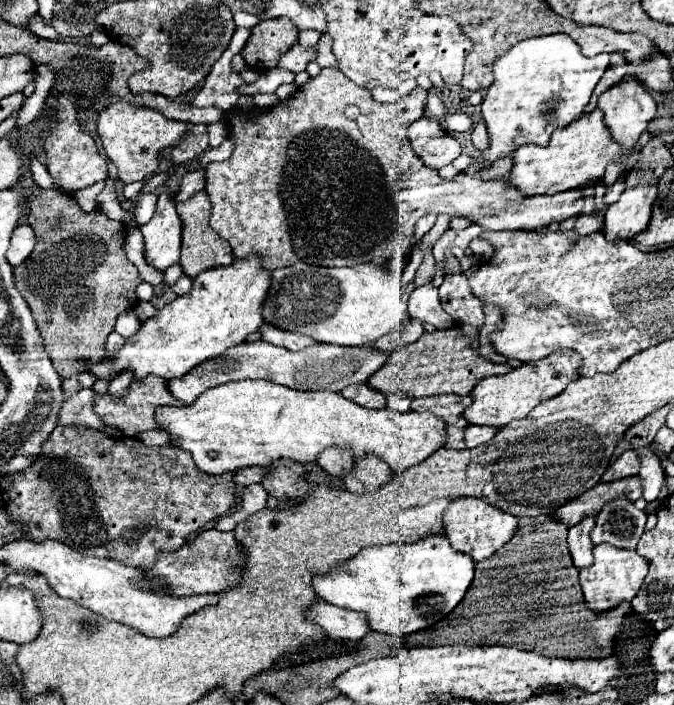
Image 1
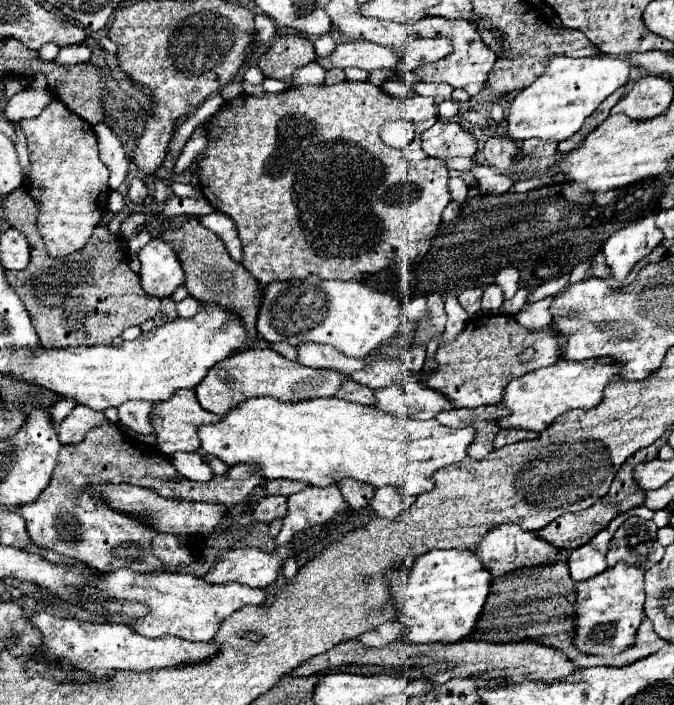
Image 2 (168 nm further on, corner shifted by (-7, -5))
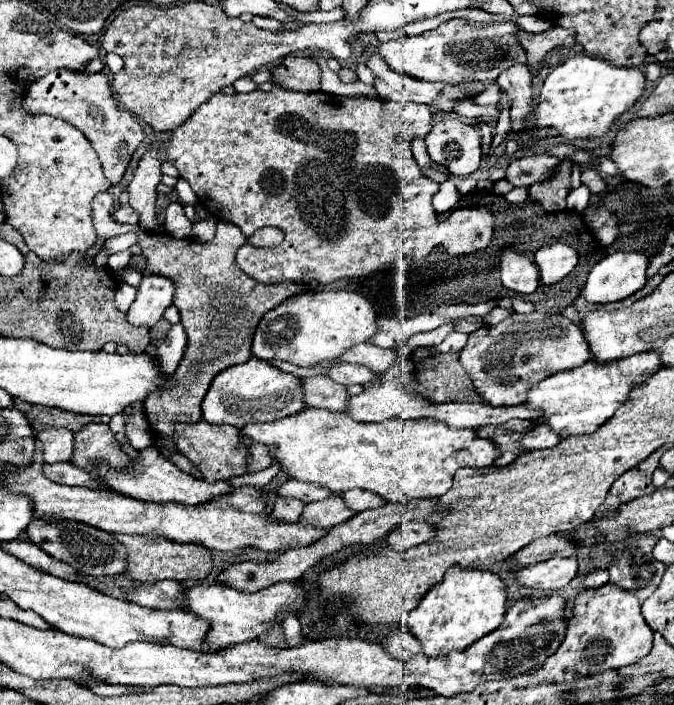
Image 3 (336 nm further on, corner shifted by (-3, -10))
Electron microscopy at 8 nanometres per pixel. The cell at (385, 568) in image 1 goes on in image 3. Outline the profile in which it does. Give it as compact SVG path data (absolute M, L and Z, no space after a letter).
M457 566L409 612L409 628L419 638L425 656L443 656L453 650L465 650L495 630L505 616L505 604L505 582L497 574L487 570L461 570Z

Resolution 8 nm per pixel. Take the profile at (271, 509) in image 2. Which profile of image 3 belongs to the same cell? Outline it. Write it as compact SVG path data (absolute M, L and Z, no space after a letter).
M279 498L273 508L273 518L281 518L287 522L297 522L301 518L301 512L305 508L305 502L295 498Z

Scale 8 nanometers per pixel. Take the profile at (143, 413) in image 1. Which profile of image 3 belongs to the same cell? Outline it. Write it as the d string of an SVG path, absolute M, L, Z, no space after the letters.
M201 420L193 426L177 426L175 446L183 456L187 456L203 472L207 482L231 480L231 478L243 476L247 472L249 448L241 442L241 434L233 426L211 426L205 420Z

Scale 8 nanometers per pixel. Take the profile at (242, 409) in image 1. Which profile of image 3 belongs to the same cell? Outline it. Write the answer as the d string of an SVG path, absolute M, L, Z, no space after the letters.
M305 408L277 422L249 424L241 430L241 436L251 438L253 442L277 446L275 460L281 462L283 470L297 480L313 482L339 494L351 488L363 488L383 496L389 502L401 502L401 504L407 504L413 498L439 498L449 490L453 476L459 468L493 466L493 462L501 456L501 450L495 446L495 442L481 438L475 428L451 428L445 422L429 418L423 420L391 418L377 424L365 424L365 422L359 424L353 422L347 414L327 412L319 408Z

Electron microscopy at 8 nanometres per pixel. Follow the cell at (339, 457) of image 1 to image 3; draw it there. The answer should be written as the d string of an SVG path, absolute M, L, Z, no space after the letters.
M353 488L349 492L343 494L343 500L345 504L355 510L355 512L363 512L363 510L369 510L369 508L379 508L383 504L387 504L385 498L373 494L373 492L367 492L367 490L361 490L361 488Z

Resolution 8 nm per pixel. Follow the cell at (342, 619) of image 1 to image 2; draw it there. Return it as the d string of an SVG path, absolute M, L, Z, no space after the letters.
M389 621L389 623L379 625L377 629L371 629L367 633L361 633L357 639L363 645L367 645L367 647L385 647L385 645L389 645L395 639L403 639L401 633L403 633L401 623L399 621Z

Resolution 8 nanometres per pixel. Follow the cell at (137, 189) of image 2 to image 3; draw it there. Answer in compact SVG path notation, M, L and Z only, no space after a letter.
M119 206L113 212L113 220L119 224L137 224L137 214L133 214L133 208Z

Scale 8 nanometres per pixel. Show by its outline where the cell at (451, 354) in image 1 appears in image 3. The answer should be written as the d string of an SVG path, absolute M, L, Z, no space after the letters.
M511 314L497 326L483 326L477 332L469 336L467 346L459 352L459 362L473 378L473 386L477 394L483 398L483 402L489 402L493 406L517 406L527 400L527 392L533 384L545 380L551 374L573 370L585 362L593 360L593 354L589 350L589 344L585 336L581 334L581 328L565 318L563 314Z

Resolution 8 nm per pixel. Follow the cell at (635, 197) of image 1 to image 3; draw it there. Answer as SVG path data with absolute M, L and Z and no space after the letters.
M613 252L593 266L581 296L587 304L625 300L645 286L647 264L649 260L641 252Z

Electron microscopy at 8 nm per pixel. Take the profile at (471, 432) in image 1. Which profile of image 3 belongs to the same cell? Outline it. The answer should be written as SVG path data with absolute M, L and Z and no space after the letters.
M539 426L539 428L535 428L533 432L529 432L529 434L525 434L525 438L523 438L523 446L525 448L553 448L553 446L557 446L559 442L561 442L563 438L555 432L555 430L551 430L551 426Z

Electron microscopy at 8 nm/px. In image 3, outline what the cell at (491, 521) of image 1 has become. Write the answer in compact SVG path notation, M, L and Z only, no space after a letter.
M577 556L551 558L537 566L525 566L525 568L511 566L511 572L523 586L545 592L559 590L565 588L577 576Z

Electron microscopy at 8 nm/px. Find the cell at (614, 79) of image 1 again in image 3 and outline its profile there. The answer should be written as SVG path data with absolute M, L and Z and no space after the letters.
M563 160L563 164L557 168L557 174L551 180L533 184L529 188L529 198L537 202L545 214L557 214L567 210L565 198L571 190L571 166L571 160Z

